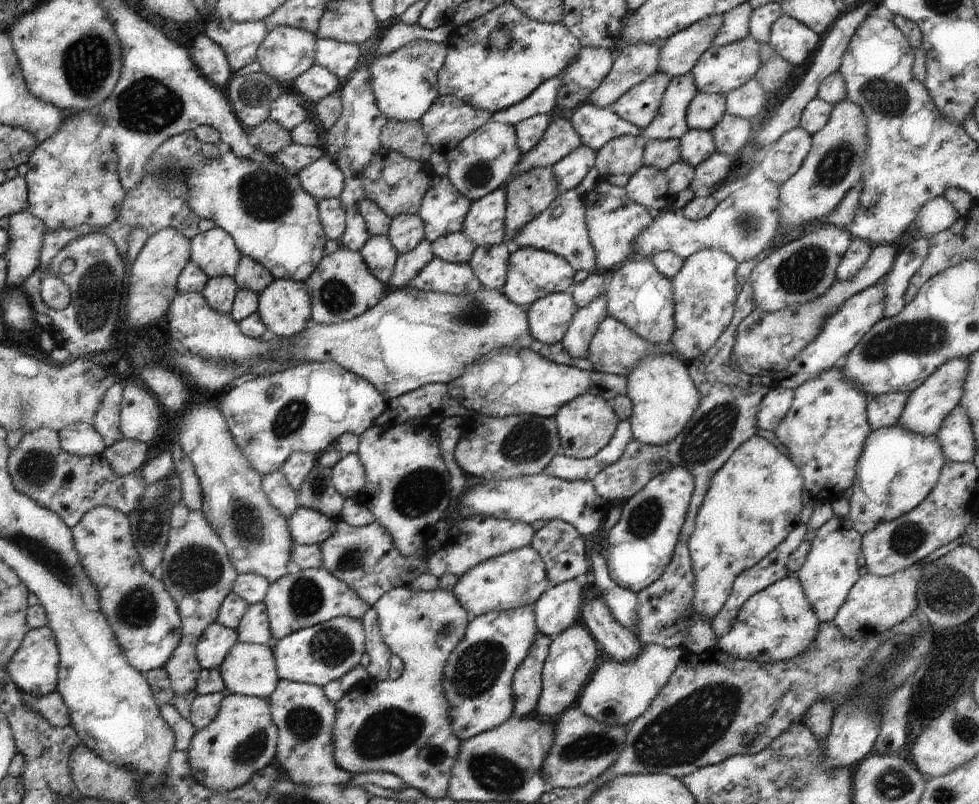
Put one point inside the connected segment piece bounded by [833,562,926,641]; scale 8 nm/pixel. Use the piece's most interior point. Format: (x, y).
(875, 604)

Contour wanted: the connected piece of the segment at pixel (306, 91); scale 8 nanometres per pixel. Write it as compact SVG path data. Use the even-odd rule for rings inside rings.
M313 65L304 75L298 76L291 85L298 93L317 102L333 93L338 93L338 78L321 65Z

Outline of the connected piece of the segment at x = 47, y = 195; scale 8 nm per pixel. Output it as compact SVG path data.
M76 111L72 118L66 118L58 126L55 134L40 142L31 153L27 163L28 173L25 175L28 192L28 203L31 214L48 229L70 229L85 225L90 228L106 227L119 216L124 196L124 188L120 185L118 175L119 157L113 144L113 132L110 126L103 124L101 117L94 111Z

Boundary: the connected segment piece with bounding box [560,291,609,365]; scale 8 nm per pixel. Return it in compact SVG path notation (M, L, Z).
M605 291L588 306L577 308L572 321L568 324L567 333L560 342L562 348L574 358L575 365L586 365L592 338L601 322L609 317L604 296Z

